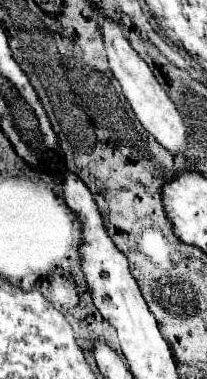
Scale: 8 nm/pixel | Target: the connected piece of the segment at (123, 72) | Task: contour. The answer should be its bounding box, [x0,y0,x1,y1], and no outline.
[101,18,187,154]

